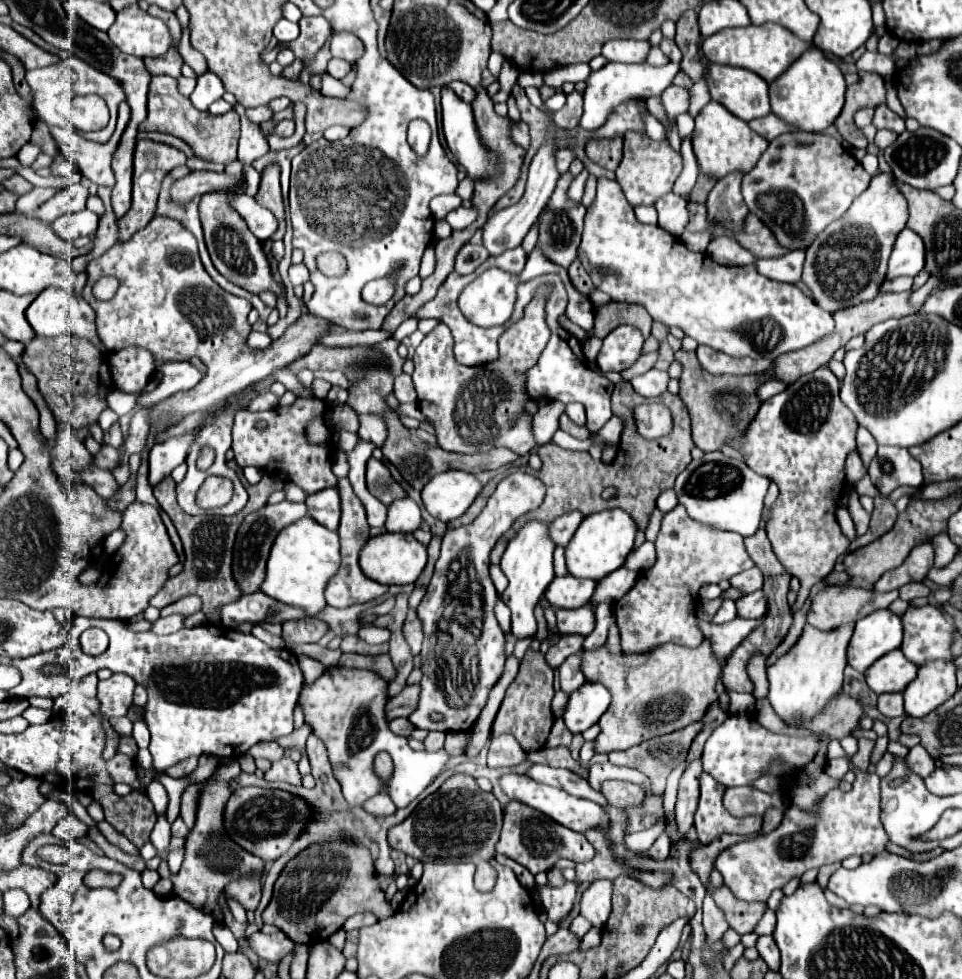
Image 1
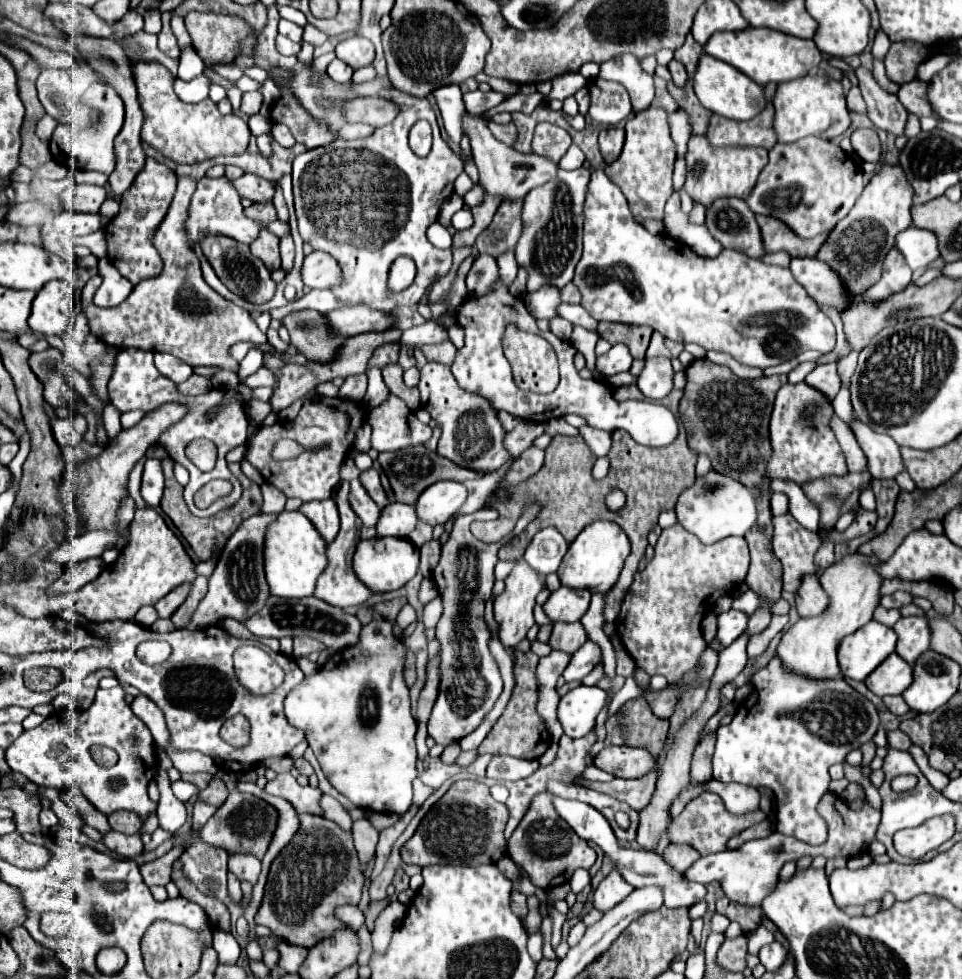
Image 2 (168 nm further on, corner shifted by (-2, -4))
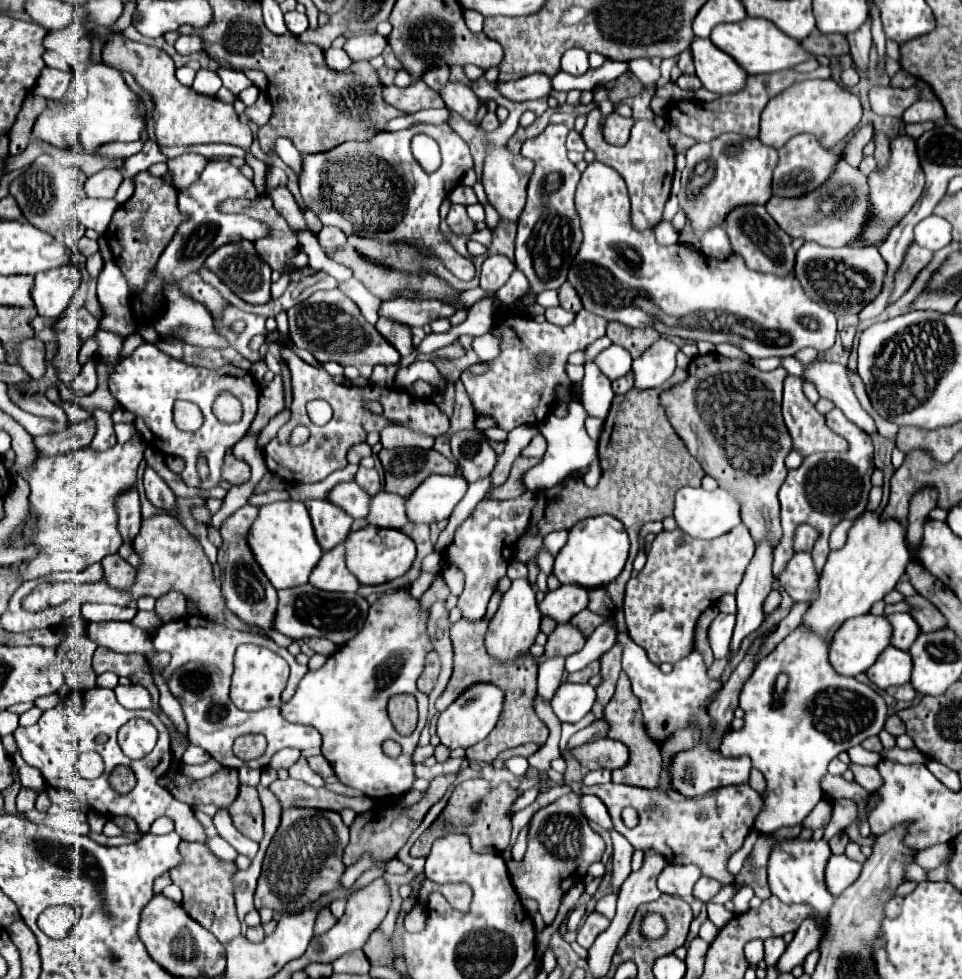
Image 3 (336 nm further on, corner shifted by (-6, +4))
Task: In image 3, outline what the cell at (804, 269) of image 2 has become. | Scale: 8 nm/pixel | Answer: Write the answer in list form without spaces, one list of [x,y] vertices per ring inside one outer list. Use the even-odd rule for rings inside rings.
[[[805,243],[797,251],[795,277],[799,279],[805,295],[831,309],[835,315],[857,315],[869,305],[883,289],[887,275],[887,261],[879,255],[877,247],[823,247],[819,243]]]

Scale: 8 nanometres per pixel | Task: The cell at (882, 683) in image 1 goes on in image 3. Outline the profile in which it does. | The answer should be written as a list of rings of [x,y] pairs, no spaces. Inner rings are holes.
[[[893,645],[883,649],[883,655],[877,657],[873,667],[867,671],[871,683],[879,689],[887,689],[891,685],[903,685],[911,677],[911,655]]]

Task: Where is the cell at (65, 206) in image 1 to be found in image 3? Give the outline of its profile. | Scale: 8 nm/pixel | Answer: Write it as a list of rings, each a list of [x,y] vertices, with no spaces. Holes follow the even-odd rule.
[[[103,169],[87,179],[85,193],[87,193],[87,197],[111,199],[111,197],[115,197],[121,181],[123,181],[123,175],[119,169]]]

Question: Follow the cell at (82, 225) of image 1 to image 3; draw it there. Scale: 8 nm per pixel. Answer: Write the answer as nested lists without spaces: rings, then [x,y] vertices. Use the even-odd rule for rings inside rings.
[[[87,197],[77,207],[77,219],[81,221],[83,227],[103,233],[117,207],[119,207],[119,203],[115,199],[91,199],[91,197]]]

